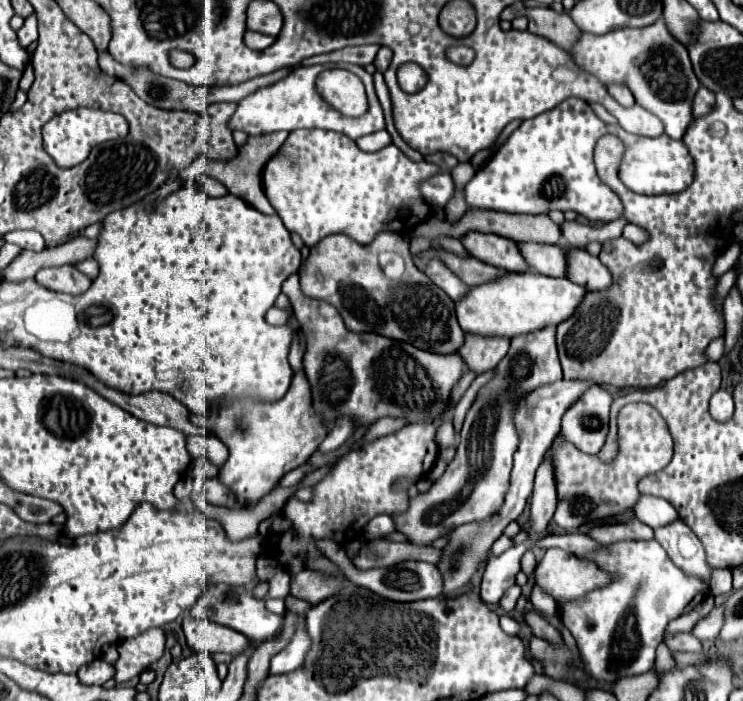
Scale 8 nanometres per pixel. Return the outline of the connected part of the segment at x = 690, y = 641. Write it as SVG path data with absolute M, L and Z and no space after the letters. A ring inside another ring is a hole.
M676 634L666 640L666 646L672 652L702 652L700 640L696 640L692 634Z

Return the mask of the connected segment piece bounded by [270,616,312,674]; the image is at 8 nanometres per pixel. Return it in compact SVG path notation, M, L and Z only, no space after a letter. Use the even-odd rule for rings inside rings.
M302 616L296 624L296 632L292 636L292 642L272 658L270 664L270 674L286 674L292 670L298 670L304 664L304 658L308 654L308 646L310 646L308 638L308 630L306 630L306 618Z

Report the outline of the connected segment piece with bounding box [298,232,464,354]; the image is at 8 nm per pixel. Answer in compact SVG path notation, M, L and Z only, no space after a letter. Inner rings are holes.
M382 232L368 246L362 246L344 234L332 234L322 240L322 246L311 248L308 258L301 263L298 271L300 290L304 296L332 304L352 332L372 332L414 344L416 348L428 352L456 354L464 344L464 332L456 320L454 302L448 298L448 294L444 294L444 290L440 290L424 272L414 266L408 246L408 234L400 236L394 232ZM384 250L402 254L406 262L406 270L402 274L402 304L390 306L390 302L394 300L394 290L400 286L400 282L386 278L380 270L378 254Z

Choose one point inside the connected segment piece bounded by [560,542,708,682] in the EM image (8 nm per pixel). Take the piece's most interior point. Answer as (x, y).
(618, 628)

